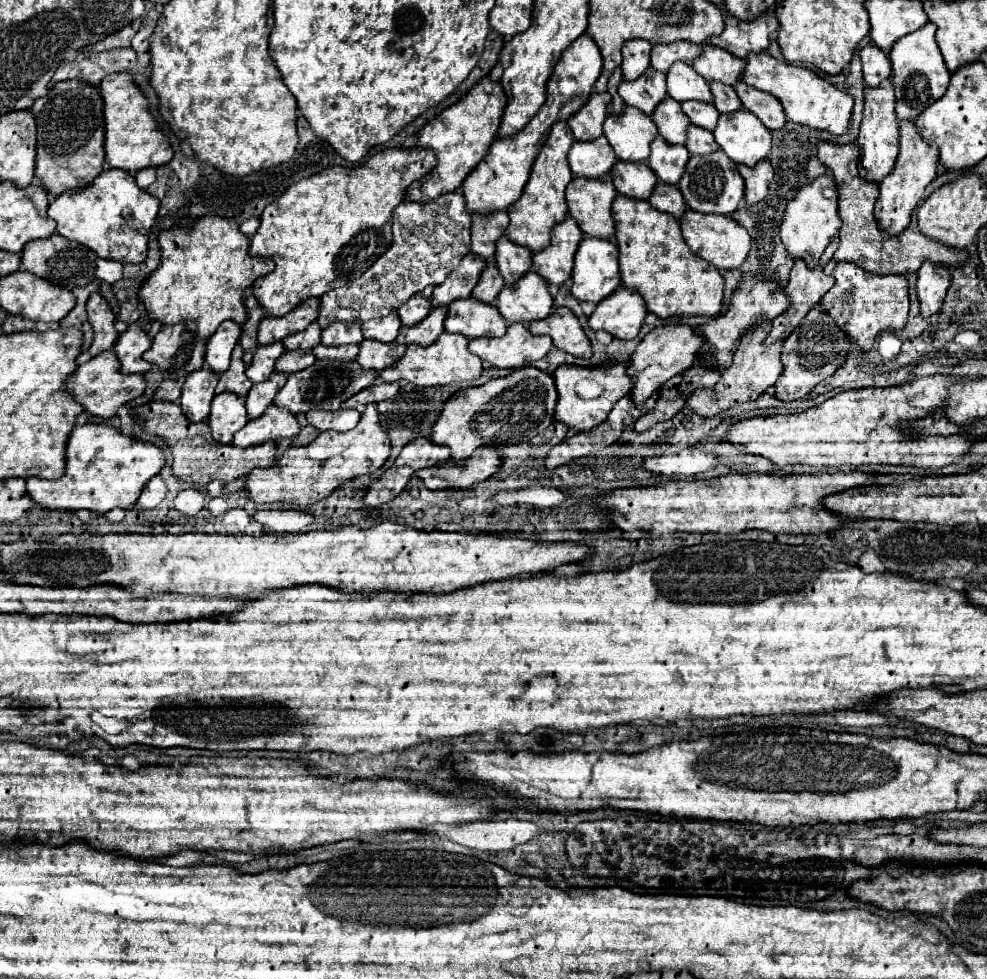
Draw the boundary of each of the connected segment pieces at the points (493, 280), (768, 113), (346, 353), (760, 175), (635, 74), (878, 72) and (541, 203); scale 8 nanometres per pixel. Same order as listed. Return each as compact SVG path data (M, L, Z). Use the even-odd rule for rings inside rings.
M487 266L481 274L475 290L473 290L473 298L487 302L487 304L493 304L501 288L503 288L503 278L501 278L499 270L495 266Z
M737 82L735 92L743 104L745 110L753 112L769 130L779 130L785 124L785 112L779 104L779 100L767 92L759 92L751 86L747 86L745 82Z
M359 344L351 346L315 346L315 356L317 358L329 358L329 360L355 360L359 354Z
M767 160L757 162L755 166L739 166L739 172L745 180L745 202L757 204L767 196L767 188L773 180L773 168Z
M629 40L621 48L623 54L623 76L625 80L637 80L647 68L649 68L649 54L651 54L651 42L647 40Z
M875 44L861 48L861 64L867 86L879 86L881 80L887 80L891 76L889 56L883 56L883 52Z
M555 122L555 126L551 126L547 142L539 150L539 154L531 166L533 170L529 174L529 180L523 188L521 198L507 208L511 222L505 230L505 236L511 242L529 248L531 252L543 250L551 240L551 228L567 216L565 188L573 180L573 174L571 174L571 168L567 162L567 152L573 142L575 140L573 140L573 134L571 134L567 122Z

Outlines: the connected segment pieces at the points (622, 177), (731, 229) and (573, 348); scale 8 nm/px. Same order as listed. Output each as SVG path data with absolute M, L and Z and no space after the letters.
M617 160L609 174L617 192L629 198L647 200L651 196L651 190L657 184L655 172L645 162L619 162Z
M687 210L687 214L683 214L681 218L681 230L687 246L719 270L739 268L751 248L751 238L747 230L739 226L731 216L723 218L723 214L699 214L697 210Z
M555 308L543 322L531 322L529 330L531 334L551 336L553 344L571 356L591 358L591 342L569 308Z

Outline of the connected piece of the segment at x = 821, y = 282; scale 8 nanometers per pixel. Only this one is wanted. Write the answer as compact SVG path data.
M795 260L789 276L789 284L785 288L791 304L785 312L785 318L789 320L789 328L795 328L799 320L815 306L819 304L821 296L835 284L833 276L827 276L823 272L823 266L809 268L803 260Z

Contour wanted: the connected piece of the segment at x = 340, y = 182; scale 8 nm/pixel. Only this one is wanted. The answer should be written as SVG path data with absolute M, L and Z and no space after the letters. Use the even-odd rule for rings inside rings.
M387 148L359 166L333 166L311 178L305 178L303 182L287 188L279 200L271 202L271 206L267 206L261 214L259 230L251 238L249 248L251 254L265 256L275 262L275 270L259 278L253 286L253 294L263 306L265 314L285 316L307 298L319 298L327 290L345 286L369 270L391 244L391 214L395 206L405 200L409 184L429 174L431 168L435 168L435 152L429 148Z

